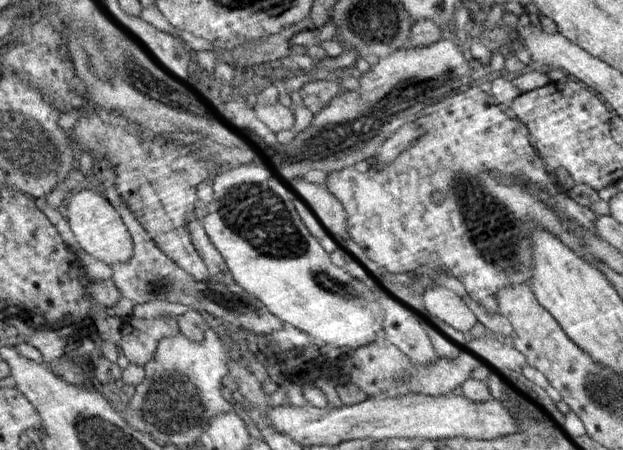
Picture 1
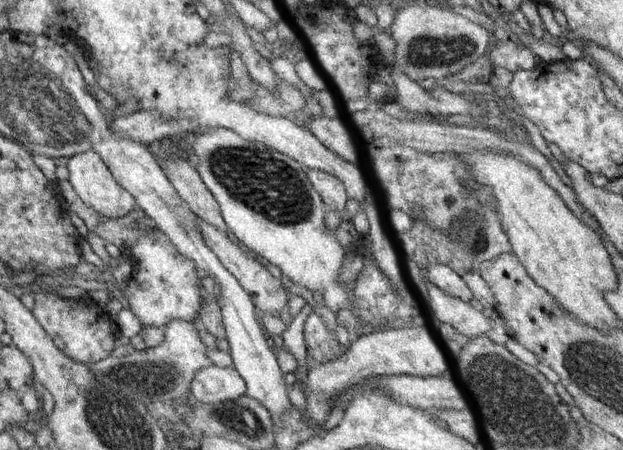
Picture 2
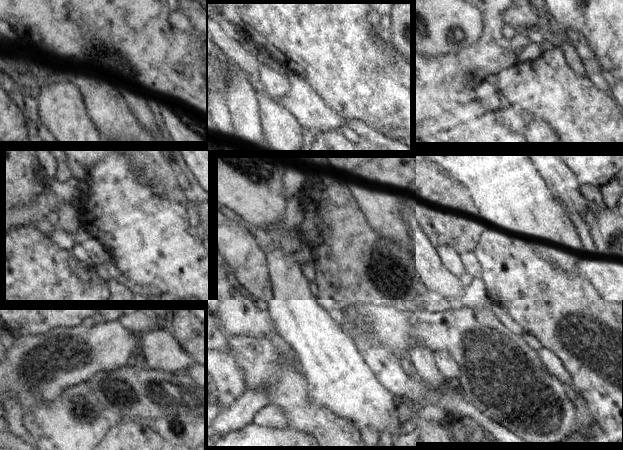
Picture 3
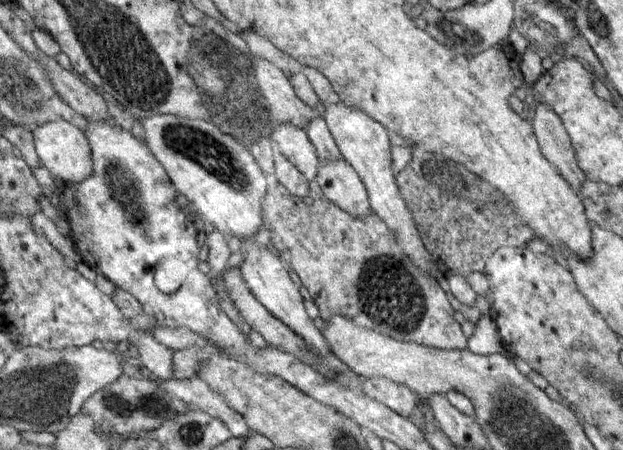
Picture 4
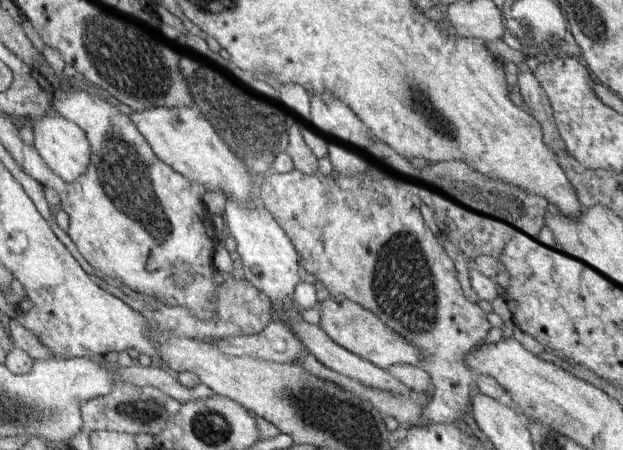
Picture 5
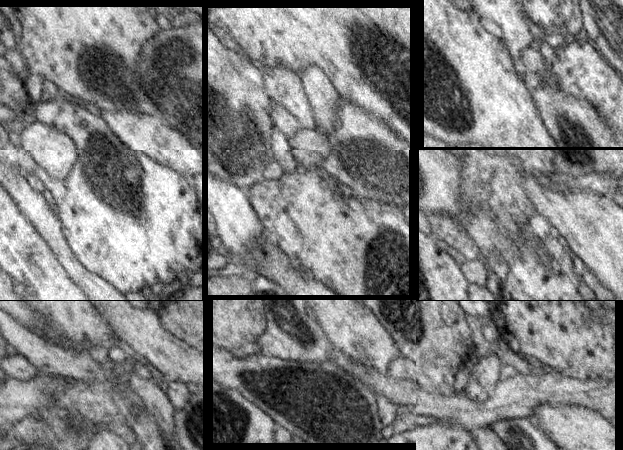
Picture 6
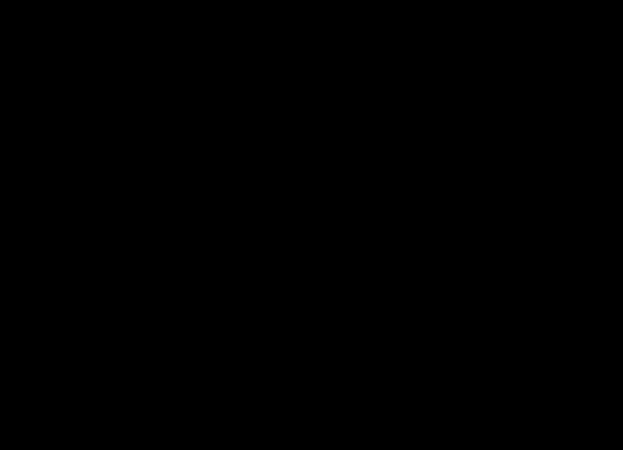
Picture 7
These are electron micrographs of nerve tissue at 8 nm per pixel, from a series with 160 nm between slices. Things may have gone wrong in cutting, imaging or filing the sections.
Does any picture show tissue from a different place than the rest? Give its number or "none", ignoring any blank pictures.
none

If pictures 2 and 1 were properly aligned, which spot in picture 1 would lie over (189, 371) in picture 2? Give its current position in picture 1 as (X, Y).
(186, 406)

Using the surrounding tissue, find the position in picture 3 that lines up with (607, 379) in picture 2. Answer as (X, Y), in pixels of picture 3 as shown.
(591, 347)

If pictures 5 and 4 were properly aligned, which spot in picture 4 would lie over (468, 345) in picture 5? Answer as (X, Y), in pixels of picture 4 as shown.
(448, 358)

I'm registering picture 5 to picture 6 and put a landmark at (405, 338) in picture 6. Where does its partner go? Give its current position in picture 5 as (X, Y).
(403, 340)

